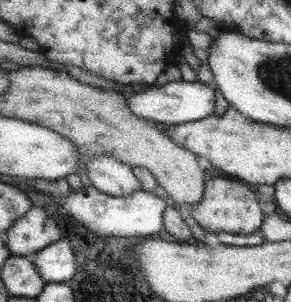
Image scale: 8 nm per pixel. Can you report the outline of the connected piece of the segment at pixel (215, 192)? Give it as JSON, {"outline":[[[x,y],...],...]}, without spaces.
{"outline":[[[212,177],[206,183],[205,195],[200,202],[188,206],[189,215],[208,233],[232,233],[238,235],[250,235],[258,231],[262,223],[262,213],[254,193],[248,191],[244,185],[224,177]]]}

